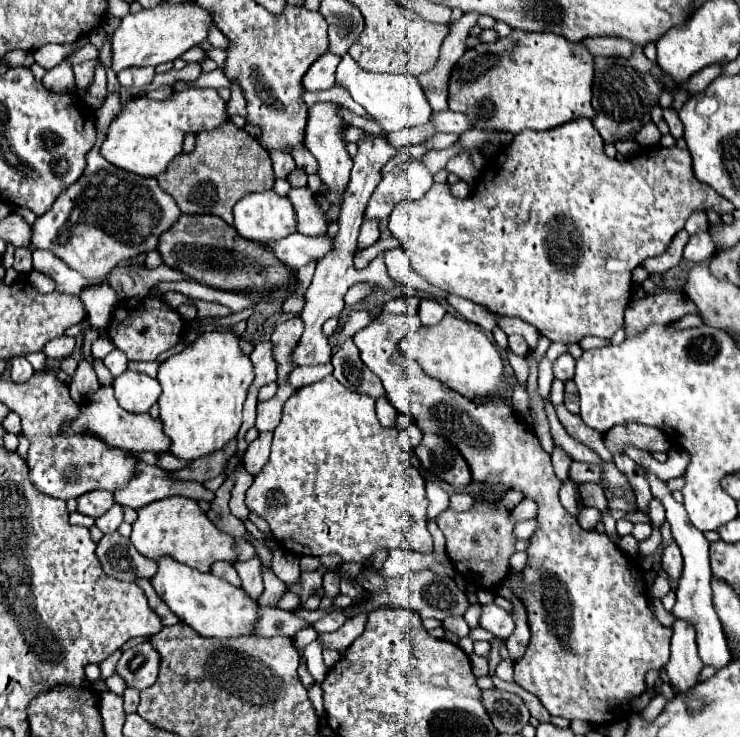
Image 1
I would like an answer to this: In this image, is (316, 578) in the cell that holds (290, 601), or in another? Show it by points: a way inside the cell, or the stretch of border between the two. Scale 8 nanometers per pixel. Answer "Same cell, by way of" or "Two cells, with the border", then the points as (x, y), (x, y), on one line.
Two cells, with the border (287, 591), (295, 592), (300, 597), (300, 601), (302, 604)

